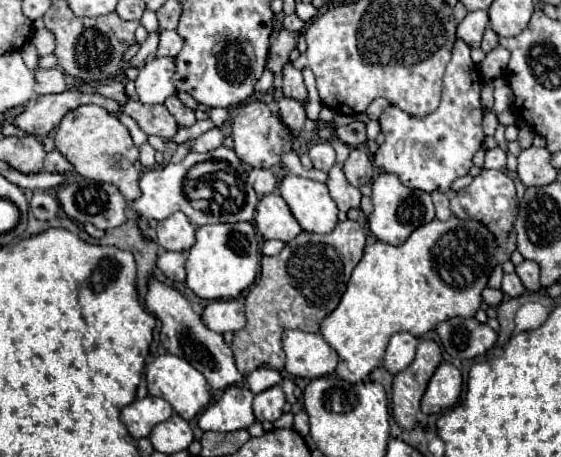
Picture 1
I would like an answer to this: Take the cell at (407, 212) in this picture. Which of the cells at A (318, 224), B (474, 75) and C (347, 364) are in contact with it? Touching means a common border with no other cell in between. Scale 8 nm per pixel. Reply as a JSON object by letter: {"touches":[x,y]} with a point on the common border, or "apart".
{"A":"apart","B":{"touches":[403,183]},"C":{"touches":[407,237]}}

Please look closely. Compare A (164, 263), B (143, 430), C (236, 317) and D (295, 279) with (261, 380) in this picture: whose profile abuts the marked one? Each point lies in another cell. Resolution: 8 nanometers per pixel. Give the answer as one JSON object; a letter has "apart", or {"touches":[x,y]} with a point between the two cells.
{"A":"apart","B":"apart","C":"apart","D":{"touches":[263,366]}}

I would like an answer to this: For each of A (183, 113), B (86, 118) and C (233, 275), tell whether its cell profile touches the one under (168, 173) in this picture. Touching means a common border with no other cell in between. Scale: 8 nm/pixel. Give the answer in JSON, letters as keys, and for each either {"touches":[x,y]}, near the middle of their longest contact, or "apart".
{"A":"apart","B":{"touches":[138,187]},"C":{"touches":[209,223]}}

